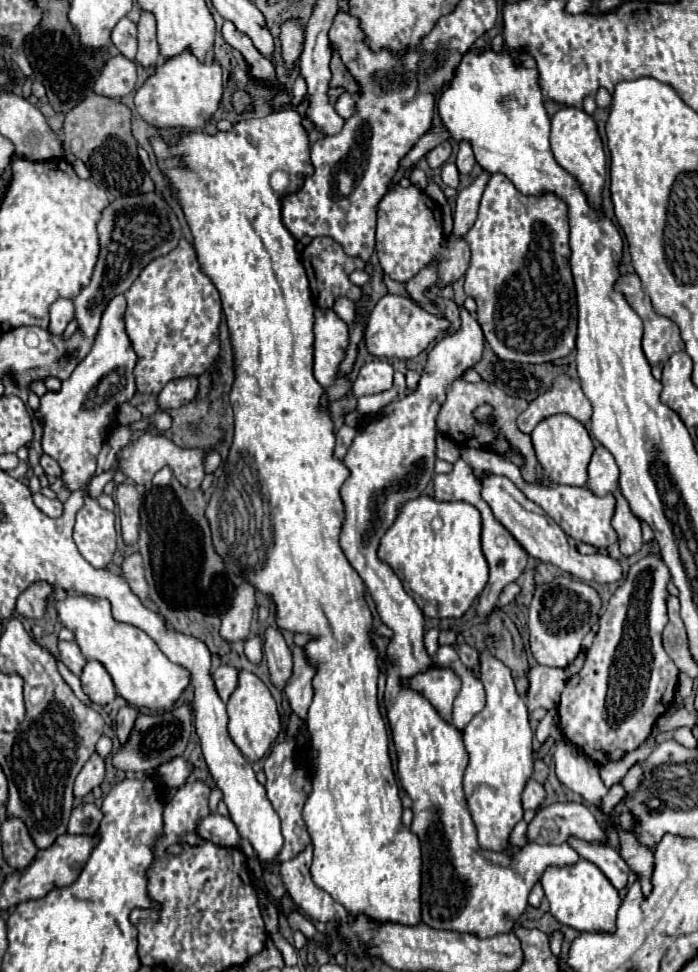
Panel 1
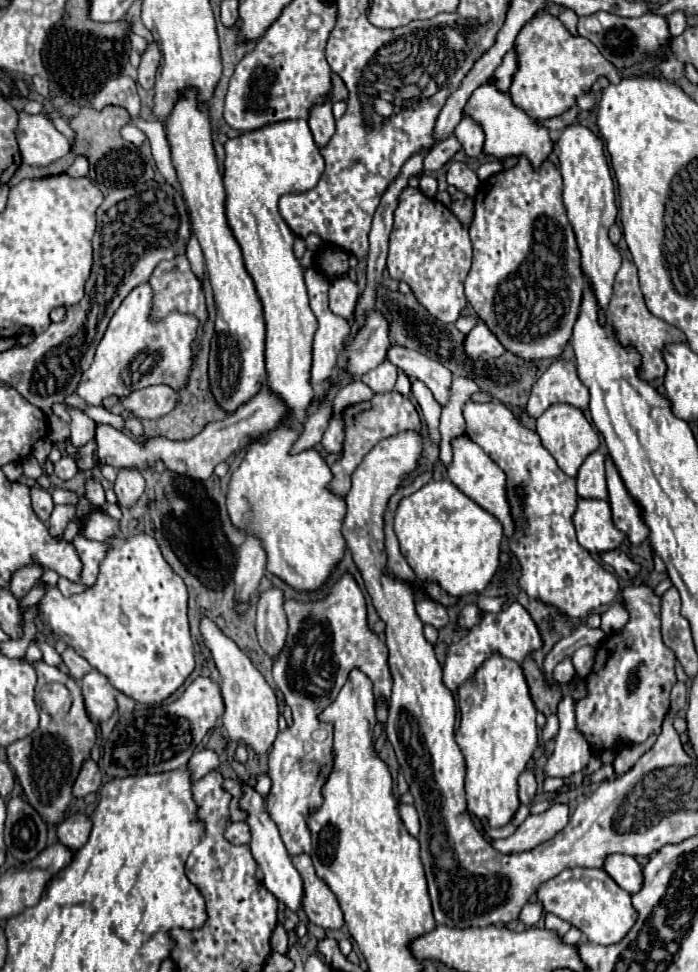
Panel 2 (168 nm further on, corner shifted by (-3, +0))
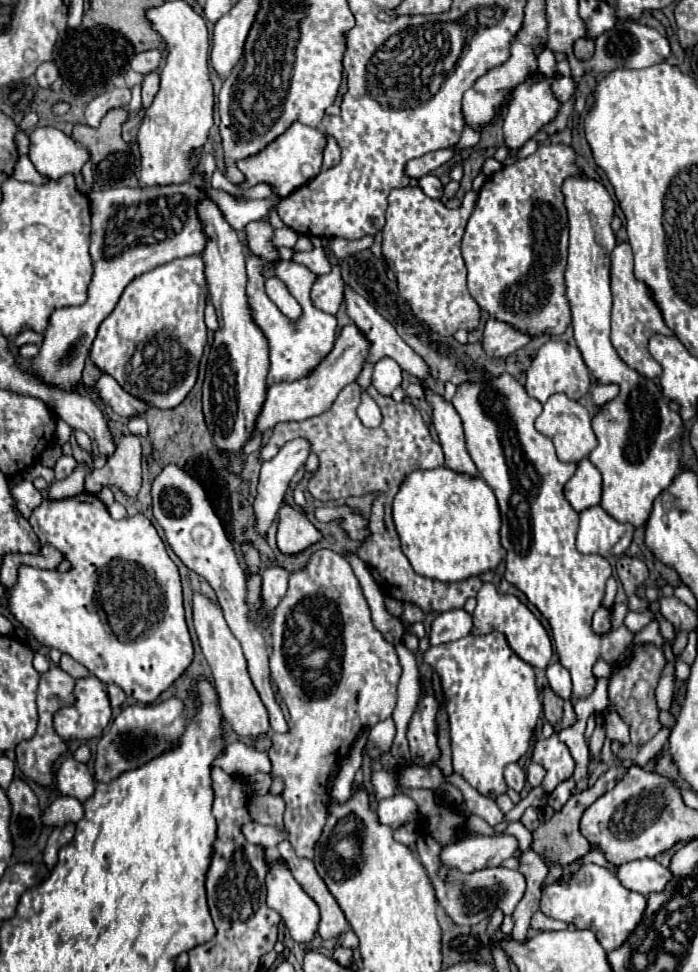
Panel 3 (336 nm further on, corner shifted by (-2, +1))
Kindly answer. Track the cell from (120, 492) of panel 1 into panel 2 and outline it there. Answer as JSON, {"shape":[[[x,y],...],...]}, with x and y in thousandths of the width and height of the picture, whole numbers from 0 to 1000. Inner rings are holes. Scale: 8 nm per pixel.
{"shape":[[[172,483],[166,497],[163,497],[163,507],[169,509],[169,520],[172,522],[189,522],[206,507],[206,493],[201,485],[192,483]]]}

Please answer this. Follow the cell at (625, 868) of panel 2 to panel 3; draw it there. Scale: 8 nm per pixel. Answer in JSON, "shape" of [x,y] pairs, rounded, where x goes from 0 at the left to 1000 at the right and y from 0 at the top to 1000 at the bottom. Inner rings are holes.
{"shape":[[[921,883],[887,891],[884,903],[895,914],[921,922],[930,922],[933,918],[950,918],[950,914],[956,914],[956,909],[964,905],[961,895],[936,883]]]}

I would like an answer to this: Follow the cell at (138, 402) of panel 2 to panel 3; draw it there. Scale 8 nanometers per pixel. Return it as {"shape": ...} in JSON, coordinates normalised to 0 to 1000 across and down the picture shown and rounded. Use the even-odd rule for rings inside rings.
{"shape":[[[150,383],[136,391],[133,397],[136,397],[136,401],[142,403],[145,412],[148,412],[156,420],[162,420],[162,424],[168,424],[170,428],[188,430],[188,428],[205,426],[205,424],[213,420],[205,412],[199,412],[199,409],[188,407],[185,403],[179,403],[179,401],[168,395],[168,391],[165,391],[162,387],[150,385]]]}

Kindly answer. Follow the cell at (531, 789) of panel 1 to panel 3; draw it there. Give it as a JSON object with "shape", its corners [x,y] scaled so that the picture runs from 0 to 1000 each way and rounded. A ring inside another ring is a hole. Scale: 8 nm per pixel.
{"shape":[[[732,784],[732,786],[723,788],[721,800],[723,800],[723,807],[726,807],[729,811],[735,811],[738,815],[746,815],[749,809],[752,809],[752,794],[749,794],[749,790],[746,790],[744,786],[738,786],[738,784]]]}

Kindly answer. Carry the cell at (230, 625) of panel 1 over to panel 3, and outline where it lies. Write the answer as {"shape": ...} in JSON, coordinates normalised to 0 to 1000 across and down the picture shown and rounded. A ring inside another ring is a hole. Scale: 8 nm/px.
{"shape":[[[426,451],[408,457],[391,473],[377,475],[362,521],[368,531],[368,543],[374,549],[383,549],[383,543],[388,541],[391,533],[400,527],[405,508],[411,506],[417,492],[437,477],[440,469],[443,469],[443,455]]]}

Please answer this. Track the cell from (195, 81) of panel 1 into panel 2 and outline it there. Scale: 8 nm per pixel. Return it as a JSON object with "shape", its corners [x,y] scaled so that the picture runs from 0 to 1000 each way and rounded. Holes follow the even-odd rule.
{"shape":[[[264,96],[252,104],[238,127],[238,141],[246,153],[246,170],[255,178],[261,201],[275,219],[275,234],[292,258],[295,277],[309,306],[309,343],[301,353],[301,398],[304,404],[327,425],[341,417],[364,408],[378,392],[378,324],[375,312],[367,303],[364,291],[350,275],[341,248],[335,246],[324,221],[321,221],[321,190],[312,176],[307,151],[304,151],[304,133],[301,116],[284,112],[281,96]]]}

